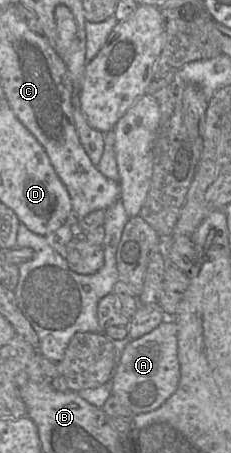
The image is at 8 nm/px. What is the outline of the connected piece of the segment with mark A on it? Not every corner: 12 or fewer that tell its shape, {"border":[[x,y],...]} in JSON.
{"border":[[168,317],[130,341],[112,394],[137,415],[179,381],[178,327]]}

